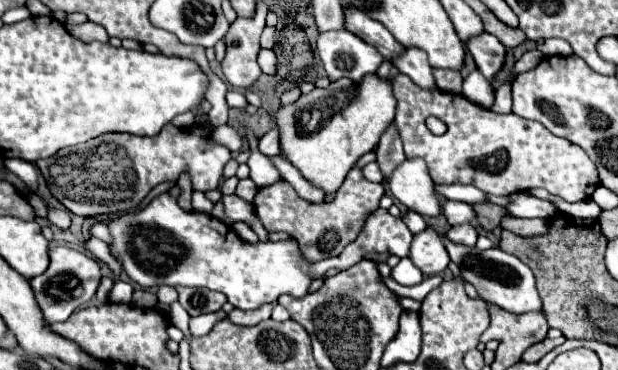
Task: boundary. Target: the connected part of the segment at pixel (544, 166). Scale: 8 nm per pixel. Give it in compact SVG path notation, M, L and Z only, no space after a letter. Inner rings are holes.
M399 73L391 79L397 99L395 125L405 145L407 157L421 157L427 163L435 183L465 183L493 195L509 195L543 187L567 201L583 201L593 195L599 185L595 163L579 145L547 131L539 121L521 119L515 113L499 115L483 109L463 95L431 89L419 89L407 75ZM429 115L439 117L447 125L447 133L437 137L425 127Z

